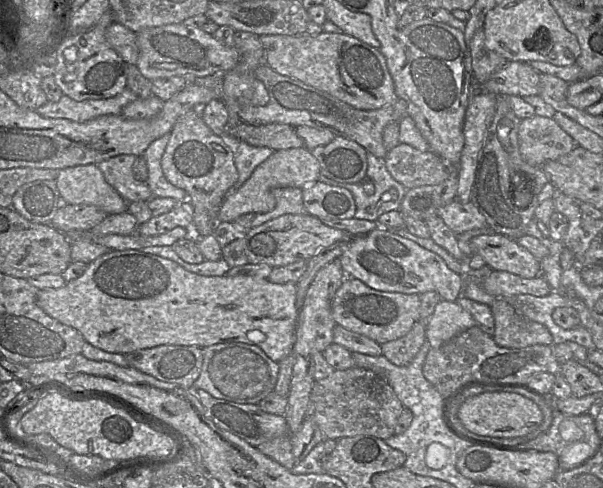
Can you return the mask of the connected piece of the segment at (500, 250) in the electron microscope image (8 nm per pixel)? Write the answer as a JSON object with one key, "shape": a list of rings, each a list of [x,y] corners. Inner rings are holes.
{"shape":[[[483,234],[470,240],[473,254],[480,255],[492,270],[507,271],[522,278],[541,275],[541,262],[516,240],[501,234]]]}

